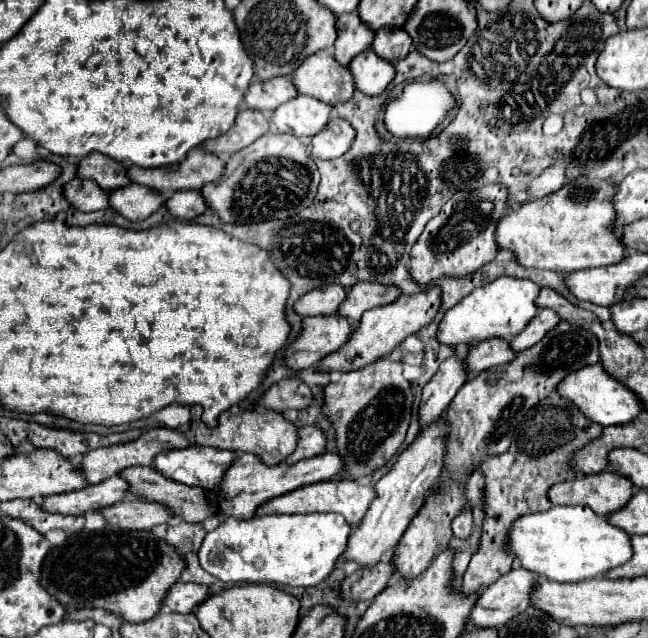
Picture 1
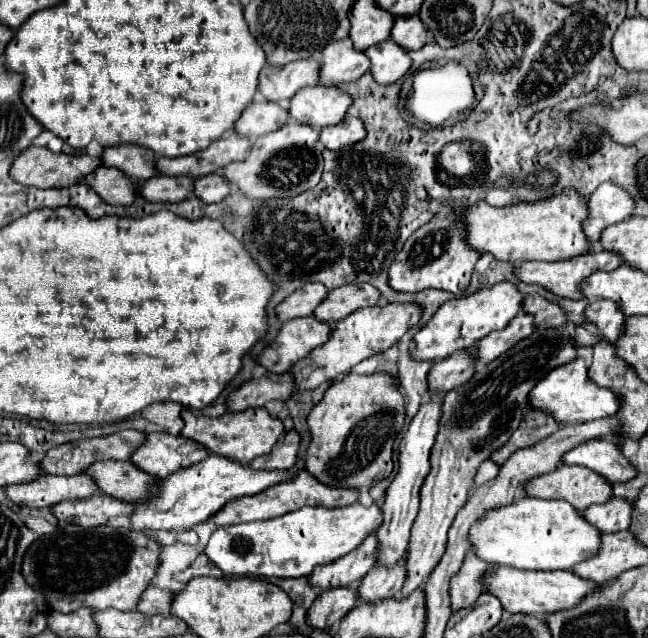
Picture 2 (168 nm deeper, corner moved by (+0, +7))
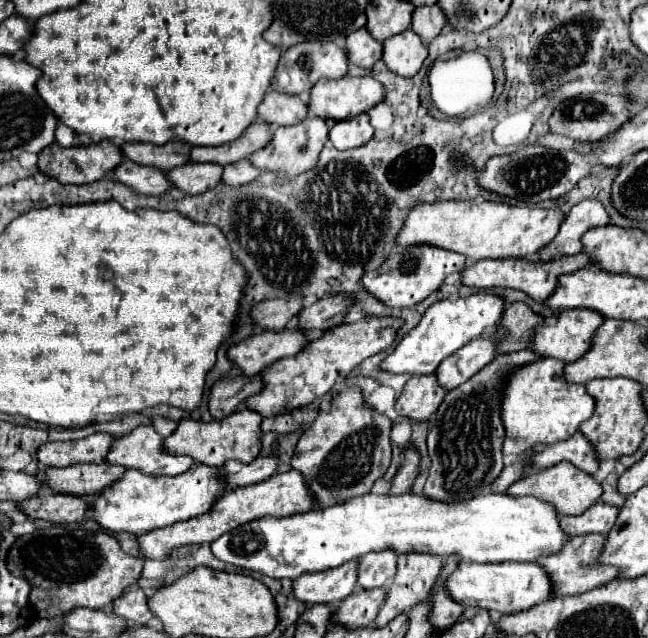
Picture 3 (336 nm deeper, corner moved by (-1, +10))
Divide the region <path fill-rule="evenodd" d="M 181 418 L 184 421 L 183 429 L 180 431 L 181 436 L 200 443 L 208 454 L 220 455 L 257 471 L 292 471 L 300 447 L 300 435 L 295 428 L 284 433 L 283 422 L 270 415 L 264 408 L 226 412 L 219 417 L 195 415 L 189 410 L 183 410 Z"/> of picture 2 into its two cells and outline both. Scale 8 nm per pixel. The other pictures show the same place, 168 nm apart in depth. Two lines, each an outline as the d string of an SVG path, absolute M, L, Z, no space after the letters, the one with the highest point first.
M264 408L246 409L240 412L226 412L219 417L195 415L183 410L184 421L180 434L185 439L197 441L207 450L208 454L220 455L226 459L249 466L256 457L268 455L275 443L284 436L284 425L277 417L270 415Z
M292 428L289 432L284 433L284 436L280 438L273 449L271 449L268 455L262 455L262 457L256 457L253 462L249 463L249 467L254 470L290 470L292 471L295 464L300 435L297 434L295 428Z

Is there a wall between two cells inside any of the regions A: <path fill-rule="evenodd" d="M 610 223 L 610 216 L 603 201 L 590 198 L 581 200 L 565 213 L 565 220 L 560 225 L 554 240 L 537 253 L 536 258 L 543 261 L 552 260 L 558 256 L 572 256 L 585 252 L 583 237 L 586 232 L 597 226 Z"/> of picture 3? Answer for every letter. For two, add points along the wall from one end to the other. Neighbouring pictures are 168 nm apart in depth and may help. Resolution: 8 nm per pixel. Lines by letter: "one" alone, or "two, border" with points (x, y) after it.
A: one

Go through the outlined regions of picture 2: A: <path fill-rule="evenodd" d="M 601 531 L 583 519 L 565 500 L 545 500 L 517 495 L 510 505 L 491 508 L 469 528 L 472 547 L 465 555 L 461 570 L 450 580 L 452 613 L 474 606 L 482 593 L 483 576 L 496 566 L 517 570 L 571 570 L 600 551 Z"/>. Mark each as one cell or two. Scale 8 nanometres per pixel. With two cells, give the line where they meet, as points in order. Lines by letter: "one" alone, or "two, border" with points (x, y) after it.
A: two, border (472, 549), (478, 558), (496, 565)

